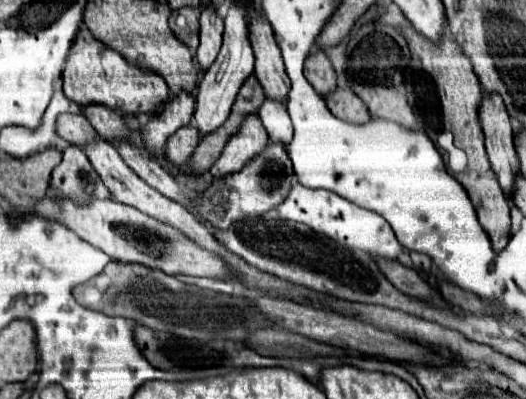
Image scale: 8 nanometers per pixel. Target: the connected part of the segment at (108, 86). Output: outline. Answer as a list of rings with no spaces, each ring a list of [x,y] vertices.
[[[84,25],[80,27],[70,47],[62,79],[64,79],[64,95],[70,101],[76,101],[78,105],[100,103],[110,109],[120,109],[128,113],[158,111],[170,95],[166,81],[158,73],[136,67],[134,63],[124,59],[120,53],[116,53],[114,49],[98,41]]]

